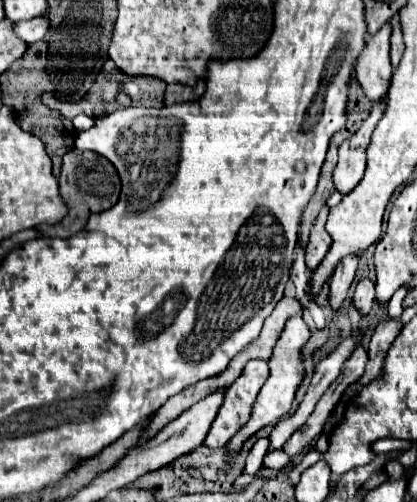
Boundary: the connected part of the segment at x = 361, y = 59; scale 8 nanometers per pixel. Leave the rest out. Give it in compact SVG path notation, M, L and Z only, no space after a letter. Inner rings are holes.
M387 21L375 35L365 39L365 49L357 57L355 75L371 101L379 101L391 83L391 61L389 61L389 37L391 21Z

